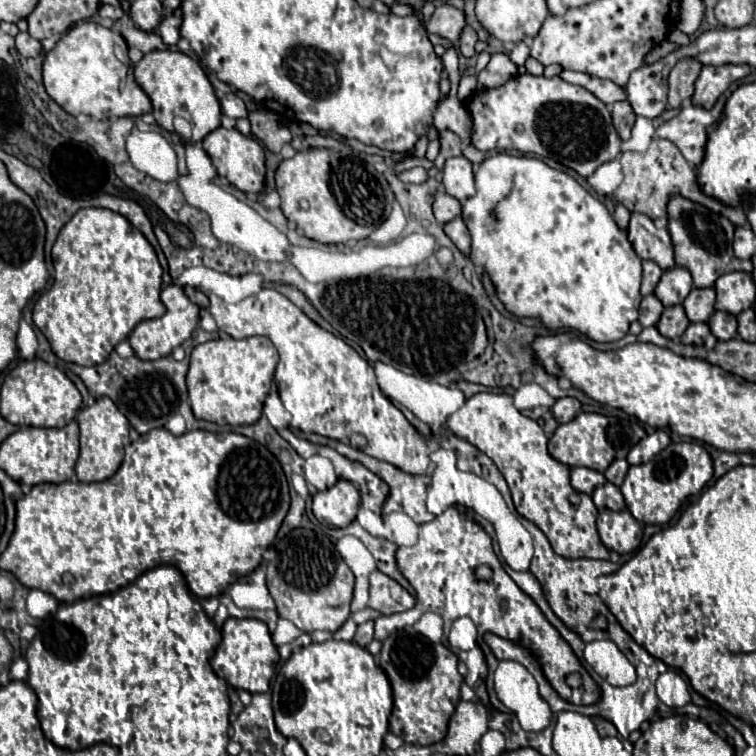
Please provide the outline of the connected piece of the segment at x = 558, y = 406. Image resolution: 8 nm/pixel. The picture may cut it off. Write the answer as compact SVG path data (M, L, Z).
M561 398L555 402L555 406L551 408L553 416L557 422L571 422L579 412L581 412L581 402L575 398Z

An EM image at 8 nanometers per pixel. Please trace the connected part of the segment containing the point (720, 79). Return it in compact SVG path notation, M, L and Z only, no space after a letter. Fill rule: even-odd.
M723 64L723 66L703 66L697 82L693 102L703 108L711 108L715 100L731 86L733 80L741 80L751 74L749 64Z

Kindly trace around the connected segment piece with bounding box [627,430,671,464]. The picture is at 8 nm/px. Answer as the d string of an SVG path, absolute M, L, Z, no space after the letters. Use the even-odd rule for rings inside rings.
M655 430L653 434L645 436L637 446L631 448L631 452L627 454L627 462L629 464L645 464L655 454L659 454L663 448L667 448L667 444L671 444L671 436L665 430Z

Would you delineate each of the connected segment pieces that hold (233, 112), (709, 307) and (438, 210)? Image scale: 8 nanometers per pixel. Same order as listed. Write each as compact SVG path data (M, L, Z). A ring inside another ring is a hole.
M229 92L229 94L225 94L223 98L221 98L221 108L223 108L223 114L225 116L231 116L231 118L247 118L247 108L245 108L245 102L237 96L237 94L233 94L233 92Z
M693 288L683 302L687 318L691 322L709 322L715 312L715 290L713 288Z
M439 190L439 196L435 196L435 218L441 224L447 224L451 220L455 220L457 216L461 216L461 202L455 200L453 196L449 196L445 190Z

